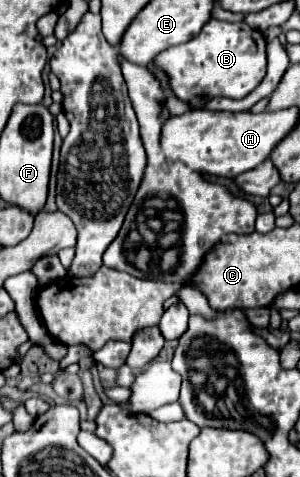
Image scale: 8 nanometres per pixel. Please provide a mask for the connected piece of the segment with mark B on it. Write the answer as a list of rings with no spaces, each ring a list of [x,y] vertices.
[[[209,19],[197,37],[161,51],[161,55],[153,59],[153,65],[169,77],[169,89],[177,99],[185,101],[191,109],[201,109],[215,97],[243,99],[253,91],[265,77],[265,47],[267,41],[263,33],[251,29],[245,21],[229,23]]]

